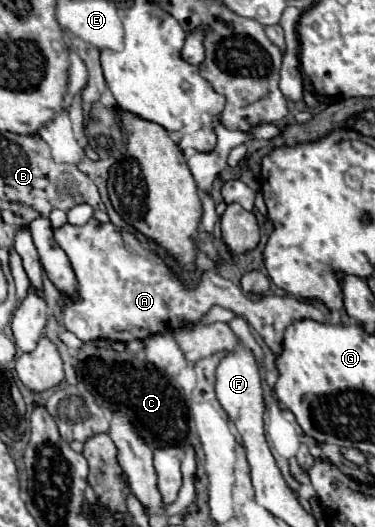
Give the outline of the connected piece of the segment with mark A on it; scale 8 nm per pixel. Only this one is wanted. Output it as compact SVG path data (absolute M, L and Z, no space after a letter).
M91 218L83 226L65 224L63 228L55 230L55 242L69 256L69 262L79 282L79 300L65 304L61 322L83 342L93 342L101 338L111 342L145 340L151 334L173 332L185 324L193 324L211 306L219 304L245 318L253 326L253 330L265 340L271 352L279 356L283 350L283 334L287 326L299 320L327 322L327 316L311 302L299 300L295 296L273 294L251 300L231 280L213 272L205 272L199 286L195 286L193 290L185 290L183 284L171 274L171 270L155 252L139 248L139 252L131 254L125 248L121 232L115 230L111 222L101 224Z

